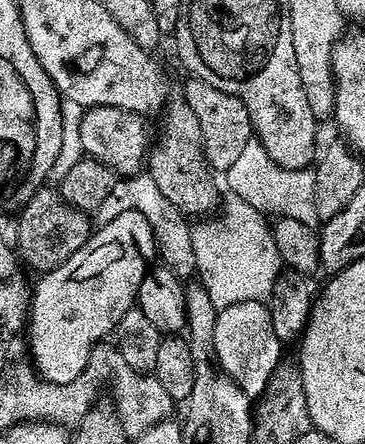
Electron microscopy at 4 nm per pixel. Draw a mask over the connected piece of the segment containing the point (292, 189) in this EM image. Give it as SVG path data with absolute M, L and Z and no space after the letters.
M252 137L245 143L243 152L233 161L223 179L226 179L228 190L232 194L243 198L261 214L301 221L302 224L311 226L318 224L314 172L310 168L289 170L281 166L269 157L259 139Z

